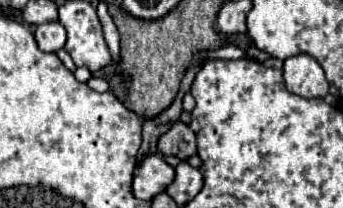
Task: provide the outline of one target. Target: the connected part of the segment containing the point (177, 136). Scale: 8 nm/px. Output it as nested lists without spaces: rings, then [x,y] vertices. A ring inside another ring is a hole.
[[[178,122],[160,138],[158,150],[166,156],[180,156],[186,160],[196,154],[196,134],[186,124]]]

